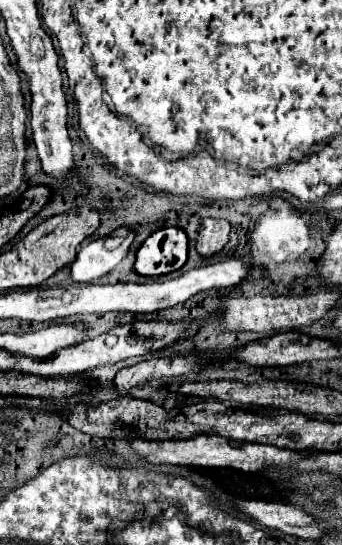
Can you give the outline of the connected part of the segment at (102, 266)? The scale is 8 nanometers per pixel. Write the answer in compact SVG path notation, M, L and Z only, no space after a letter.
M118 227L110 235L86 243L70 265L72 279L78 283L90 283L108 275L122 259L126 259L134 239L134 229Z

